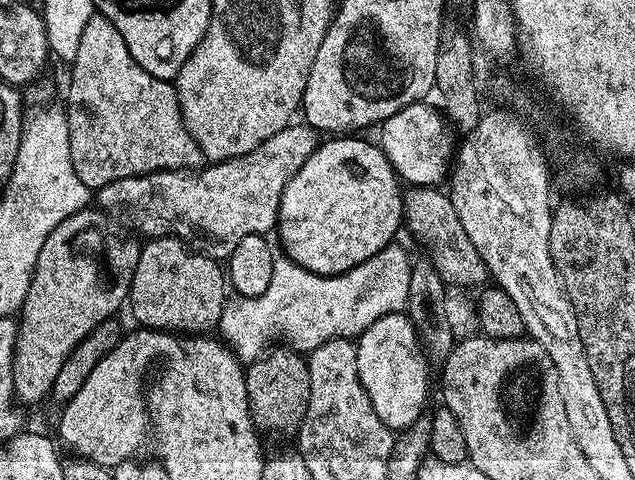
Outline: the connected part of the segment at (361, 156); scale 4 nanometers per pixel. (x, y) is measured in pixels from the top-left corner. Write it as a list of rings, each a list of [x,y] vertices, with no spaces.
[[[331,136],[328,138],[331,138],[328,142],[327,139],[320,141],[318,148],[313,152],[313,156],[309,156],[309,160],[305,160],[305,164],[301,164],[297,176],[293,176],[293,180],[289,180],[289,184],[285,184],[285,192],[281,196],[281,204],[279,205],[277,235],[279,234],[279,242],[283,245],[282,253],[297,264],[301,264],[301,268],[309,268],[309,272],[317,272],[318,274],[344,274],[349,268],[369,260],[377,252],[381,252],[386,246],[390,246],[396,241],[395,233],[401,230],[404,225],[403,196],[405,190],[401,185],[400,177],[393,168],[393,164],[386,158],[386,154],[380,145],[374,141],[371,141],[372,143],[366,142],[363,136]]]

